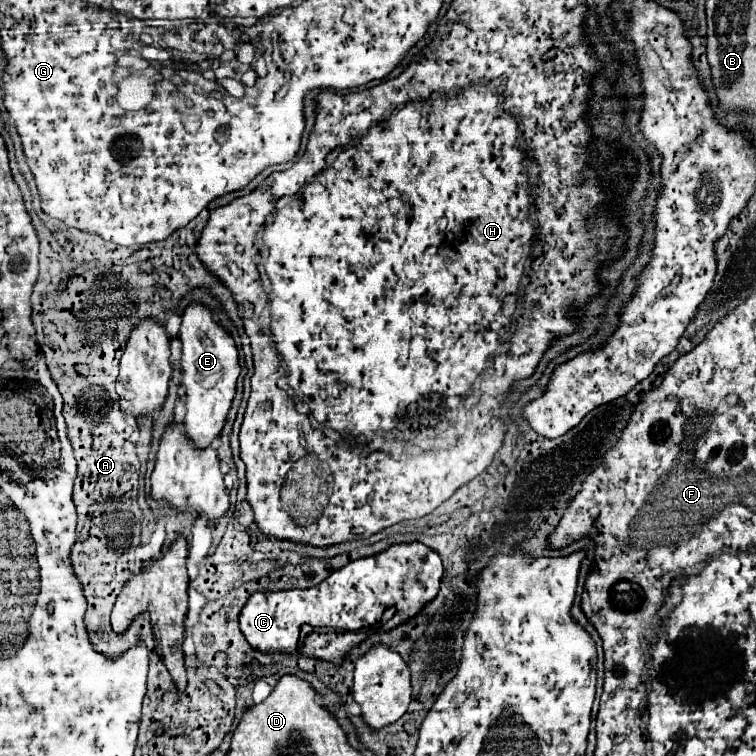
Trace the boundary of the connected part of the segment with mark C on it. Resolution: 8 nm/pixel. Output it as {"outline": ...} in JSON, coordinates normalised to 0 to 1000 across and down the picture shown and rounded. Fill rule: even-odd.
{"outline":[[[556,718],[516,721],[511,729],[471,739],[442,755],[418,779],[386,779],[376,784],[336,784],[317,811],[317,835],[333,858],[347,864],[394,864],[452,880],[455,869],[481,848],[450,840],[452,835],[476,835],[497,829],[513,803],[524,803],[516,821],[505,824],[505,835],[516,835],[548,819],[563,798],[579,787],[585,766],[582,737]],[[402,827],[429,835],[399,835]]]}

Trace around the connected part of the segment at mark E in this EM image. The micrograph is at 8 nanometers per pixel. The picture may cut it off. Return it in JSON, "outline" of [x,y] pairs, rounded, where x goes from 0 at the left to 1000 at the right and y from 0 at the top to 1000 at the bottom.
{"outline":[[[254,401],[241,417],[241,496],[246,512],[246,549],[243,549],[243,573],[254,583],[259,594],[280,591],[280,586],[291,578],[299,549],[304,544],[310,520],[312,520],[312,501],[317,496],[315,483],[315,464],[310,448],[280,425],[278,409],[265,401]]]}

